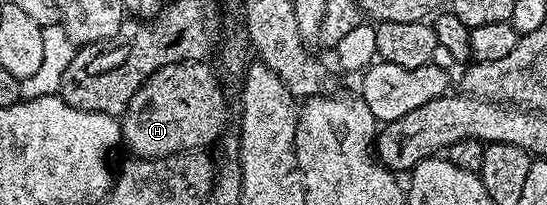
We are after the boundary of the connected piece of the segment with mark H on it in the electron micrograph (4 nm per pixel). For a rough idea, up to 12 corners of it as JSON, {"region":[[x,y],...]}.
{"region":[[204,60],[162,66],[122,140],[148,160],[215,145],[228,100]]}

